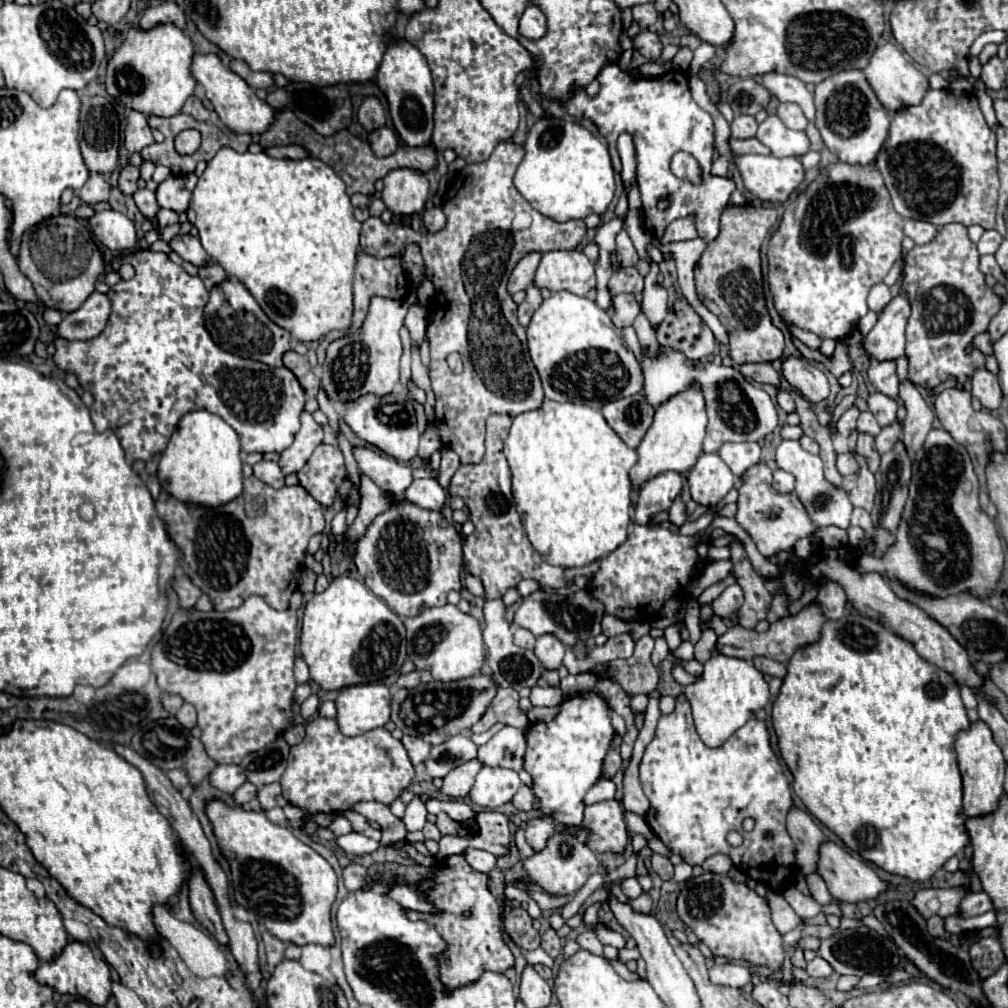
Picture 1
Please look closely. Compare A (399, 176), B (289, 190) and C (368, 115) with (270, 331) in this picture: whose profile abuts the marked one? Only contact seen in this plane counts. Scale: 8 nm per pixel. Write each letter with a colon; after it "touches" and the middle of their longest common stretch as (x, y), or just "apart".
A: apart
B: touches (261, 308)
C: apart

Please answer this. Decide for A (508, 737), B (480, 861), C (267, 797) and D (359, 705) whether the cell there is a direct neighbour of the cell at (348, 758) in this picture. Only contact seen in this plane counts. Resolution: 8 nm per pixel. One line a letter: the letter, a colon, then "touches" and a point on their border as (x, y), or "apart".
A: apart
B: apart
C: touches (282, 793)
D: touches (356, 735)

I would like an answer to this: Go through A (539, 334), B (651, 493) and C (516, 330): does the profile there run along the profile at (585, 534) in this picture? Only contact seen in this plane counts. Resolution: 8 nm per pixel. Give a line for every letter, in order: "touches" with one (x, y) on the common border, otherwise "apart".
A: touches (574, 402)
B: touches (632, 507)
C: touches (530, 410)

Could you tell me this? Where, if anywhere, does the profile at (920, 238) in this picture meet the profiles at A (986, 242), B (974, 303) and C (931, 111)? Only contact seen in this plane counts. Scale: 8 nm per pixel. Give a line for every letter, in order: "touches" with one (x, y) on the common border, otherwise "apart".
A: apart
B: touches (930, 241)
C: touches (922, 220)

